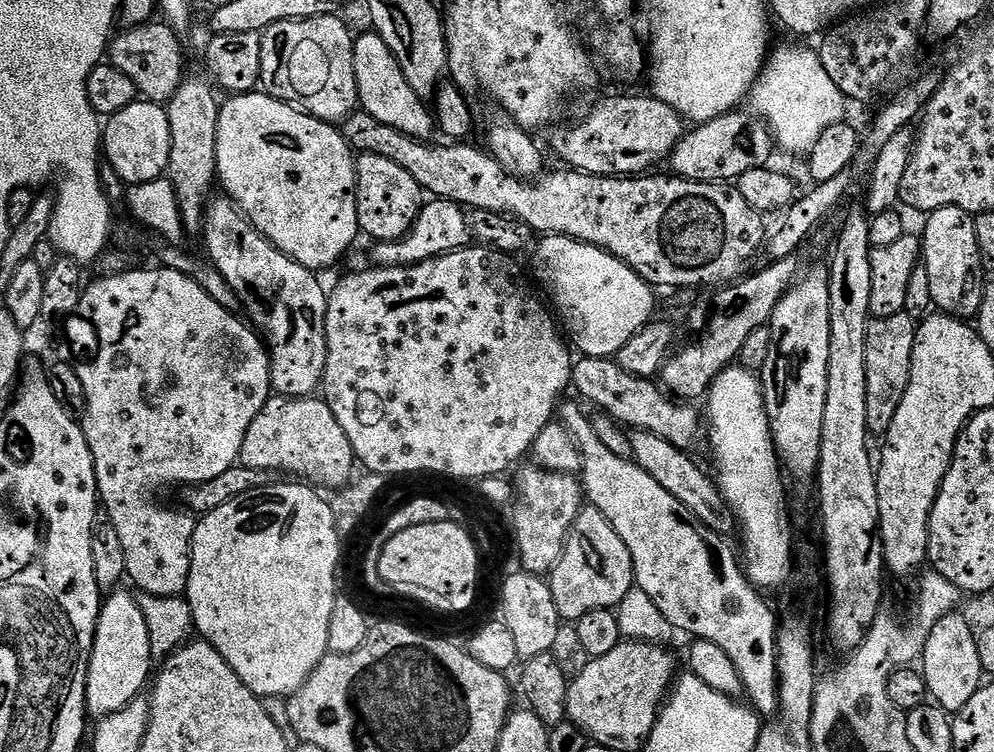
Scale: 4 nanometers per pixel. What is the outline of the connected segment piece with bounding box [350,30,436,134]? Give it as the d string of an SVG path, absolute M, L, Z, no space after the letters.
M368 30L365 36L355 37L350 61L353 64L353 74L356 75L357 89L360 91L359 103L365 113L391 128L402 124L408 132L416 134L424 134L424 128L428 130L428 126L436 126L431 111L426 110L425 101L416 103L416 96L412 96L410 82L404 76L401 61L375 31Z

